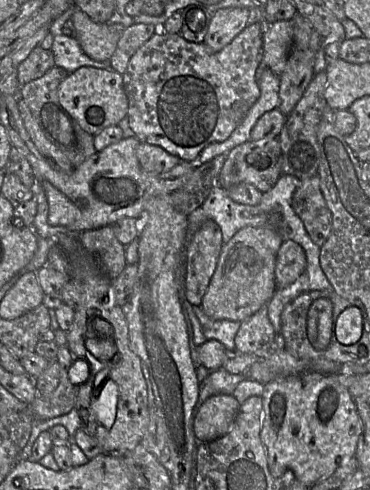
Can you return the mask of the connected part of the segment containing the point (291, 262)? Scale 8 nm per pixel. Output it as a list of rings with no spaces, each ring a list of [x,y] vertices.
[[[293,240],[283,241],[276,259],[276,289],[292,284],[306,268],[306,254],[303,248]]]

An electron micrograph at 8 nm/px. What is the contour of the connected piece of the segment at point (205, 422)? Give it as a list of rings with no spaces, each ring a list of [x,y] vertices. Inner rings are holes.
[[[215,394],[209,397],[195,417],[197,441],[210,442],[224,436],[231,429],[240,405],[233,394]]]

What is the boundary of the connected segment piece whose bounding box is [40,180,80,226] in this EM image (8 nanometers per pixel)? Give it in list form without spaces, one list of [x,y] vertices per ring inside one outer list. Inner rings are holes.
[[[41,181],[48,201],[48,223],[51,226],[68,226],[80,218],[80,206],[48,181]]]

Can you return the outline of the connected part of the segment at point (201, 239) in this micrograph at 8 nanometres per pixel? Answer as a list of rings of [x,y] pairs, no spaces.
[[[206,220],[186,247],[184,291],[187,301],[193,306],[200,307],[202,303],[223,244],[218,224]]]

